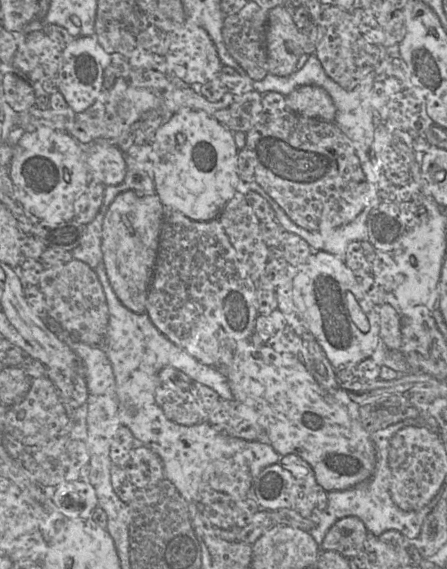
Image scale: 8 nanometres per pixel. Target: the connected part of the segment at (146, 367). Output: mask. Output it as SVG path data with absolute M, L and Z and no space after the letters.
M103 261L94 271L102 285L109 311L108 327L101 346L115 377L120 424L129 428L137 441L160 457L165 479L176 487L186 501L193 524L193 518L199 511L198 489L201 477L211 461L242 454L255 479L263 468L277 463L280 454L268 443L229 436L224 431L216 431L206 421L185 426L169 420L155 401L155 390L160 385L158 373L162 368L170 366L181 370L193 383L202 383L212 388L222 399L231 401L234 397L225 372L199 362L176 346L157 329L146 313L134 313L126 308L110 285Z

